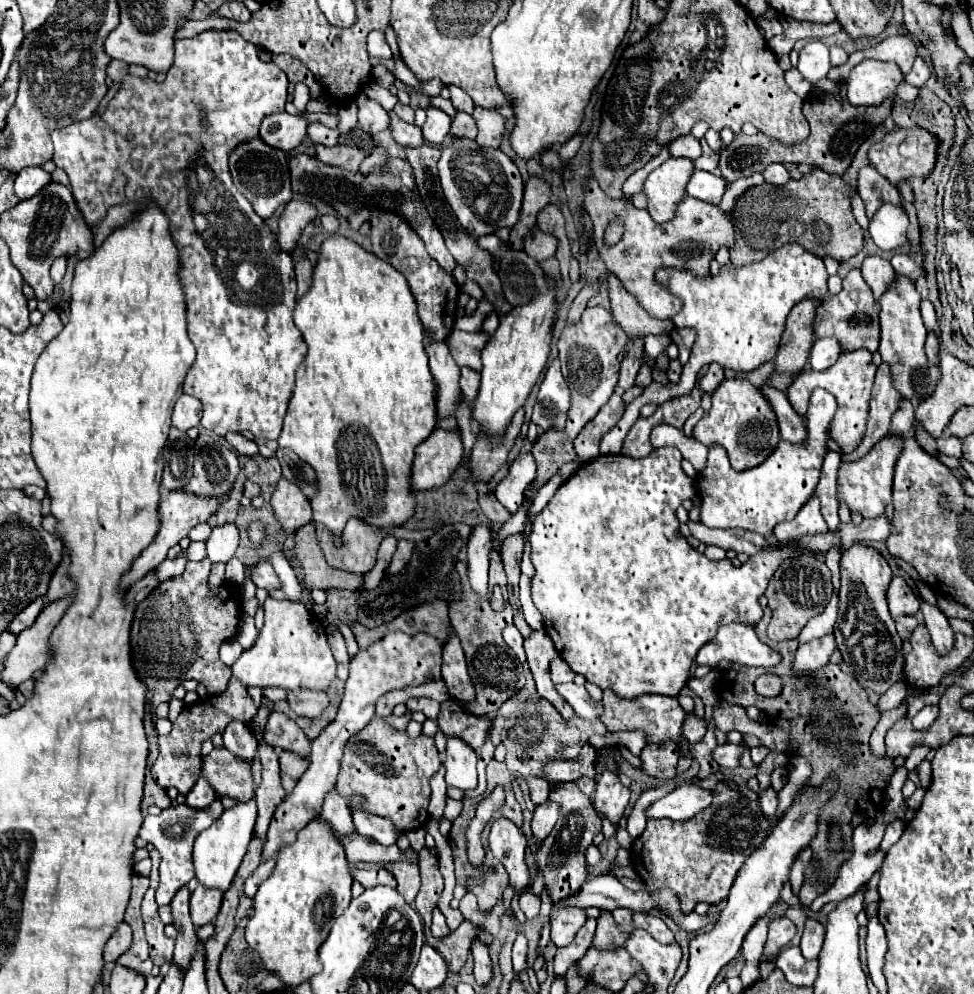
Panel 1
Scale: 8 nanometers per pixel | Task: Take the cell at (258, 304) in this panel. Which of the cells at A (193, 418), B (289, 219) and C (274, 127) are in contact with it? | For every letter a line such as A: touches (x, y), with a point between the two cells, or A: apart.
A: touches (200, 403)
B: touches (280, 248)
C: touches (266, 116)

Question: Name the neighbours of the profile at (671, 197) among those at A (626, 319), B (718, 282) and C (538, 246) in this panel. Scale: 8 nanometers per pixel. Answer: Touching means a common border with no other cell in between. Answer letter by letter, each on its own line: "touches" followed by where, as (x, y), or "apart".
A: apart
B: apart
C: apart

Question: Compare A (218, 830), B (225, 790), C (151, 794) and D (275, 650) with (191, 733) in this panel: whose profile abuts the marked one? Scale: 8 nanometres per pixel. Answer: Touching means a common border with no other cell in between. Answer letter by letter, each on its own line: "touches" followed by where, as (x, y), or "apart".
A: apart
B: touches (200, 764)
C: touches (159, 784)
D: touches (239, 681)

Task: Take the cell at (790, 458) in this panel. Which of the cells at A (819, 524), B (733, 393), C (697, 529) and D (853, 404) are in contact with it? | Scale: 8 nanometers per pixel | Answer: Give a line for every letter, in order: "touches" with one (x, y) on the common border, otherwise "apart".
A: touches (793, 517)
B: touches (748, 468)
C: touches (733, 528)
D: touches (836, 405)

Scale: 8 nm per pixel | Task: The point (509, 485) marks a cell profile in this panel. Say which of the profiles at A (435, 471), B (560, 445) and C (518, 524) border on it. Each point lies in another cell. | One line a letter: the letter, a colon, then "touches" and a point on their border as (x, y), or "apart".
A: apart
B: touches (535, 472)
C: touches (520, 506)

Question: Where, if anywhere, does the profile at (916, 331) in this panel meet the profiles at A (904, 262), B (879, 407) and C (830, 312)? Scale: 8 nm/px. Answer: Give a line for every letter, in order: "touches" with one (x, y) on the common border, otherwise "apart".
A: touches (906, 276)
B: touches (892, 380)
C: touches (878, 323)

